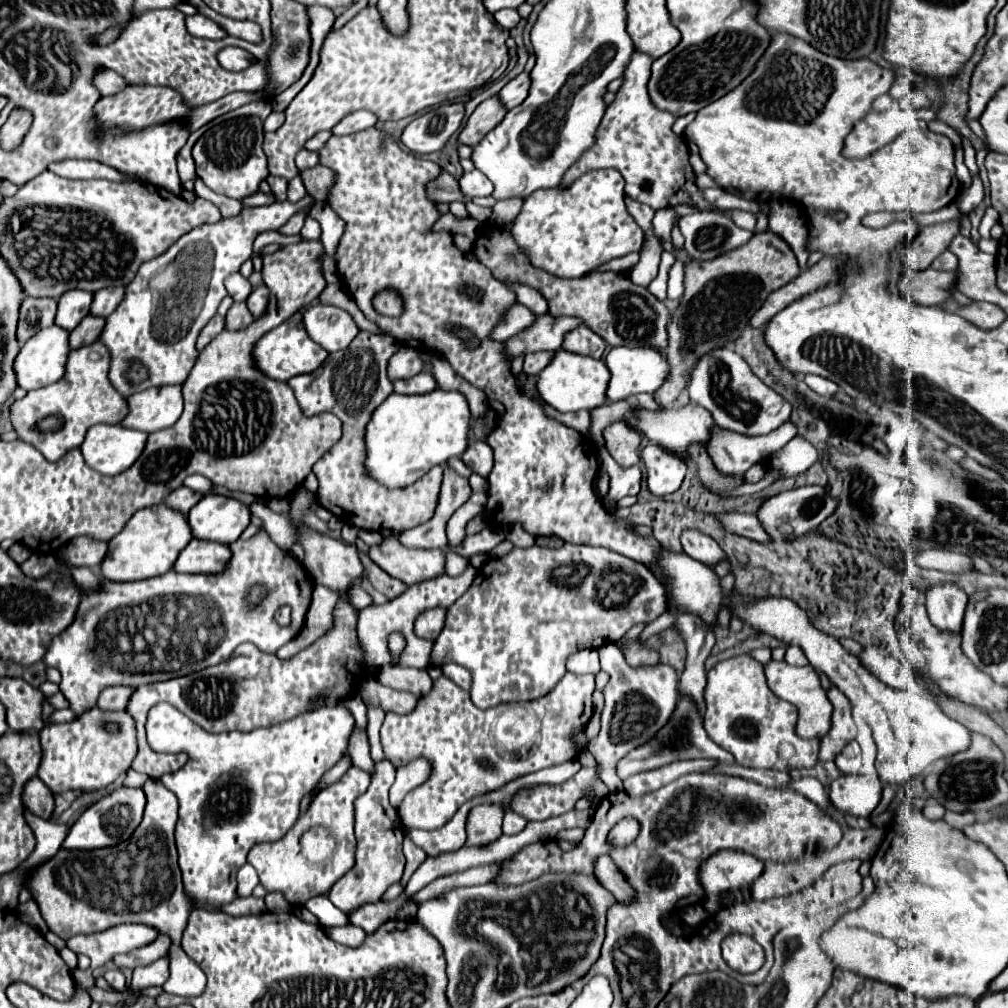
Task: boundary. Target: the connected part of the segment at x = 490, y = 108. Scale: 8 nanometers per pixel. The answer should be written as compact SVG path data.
M489 98L485 102L481 102L475 112L469 116L465 128L459 134L459 144L467 144L467 146L475 146L489 130L493 130L493 126L497 126L501 122L501 118L505 116L507 110L503 110L499 98Z

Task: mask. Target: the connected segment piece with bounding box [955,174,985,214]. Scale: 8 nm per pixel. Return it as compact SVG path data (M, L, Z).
M977 174L977 176L973 176L973 184L961 194L959 200L955 200L955 204L961 212L969 214L973 208L977 208L983 202L983 198L985 198L985 190L983 190L983 182Z

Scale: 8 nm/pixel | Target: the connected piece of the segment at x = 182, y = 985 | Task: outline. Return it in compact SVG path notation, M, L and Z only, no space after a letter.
M179 944L171 946L169 956L171 956L171 976L163 984L163 990L187 998L203 994L205 990L203 970L181 950Z

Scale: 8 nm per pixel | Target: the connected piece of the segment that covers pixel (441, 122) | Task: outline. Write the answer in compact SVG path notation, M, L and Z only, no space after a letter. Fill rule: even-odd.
M463 102L441 104L437 108L427 110L425 114L417 116L401 134L401 142L419 154L437 152L445 146L449 136L457 132L461 120L465 116Z

